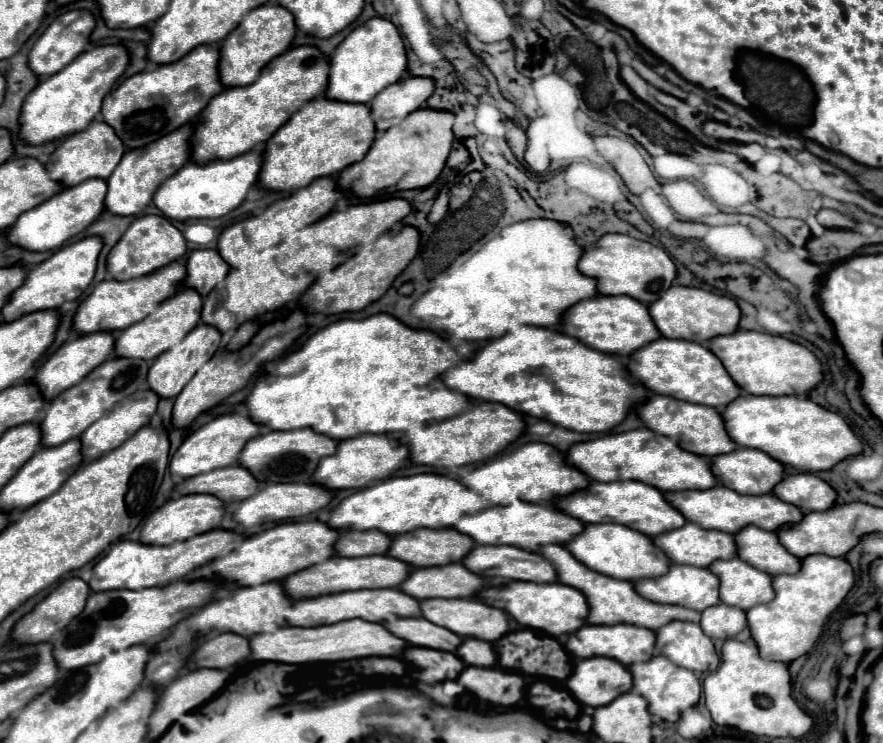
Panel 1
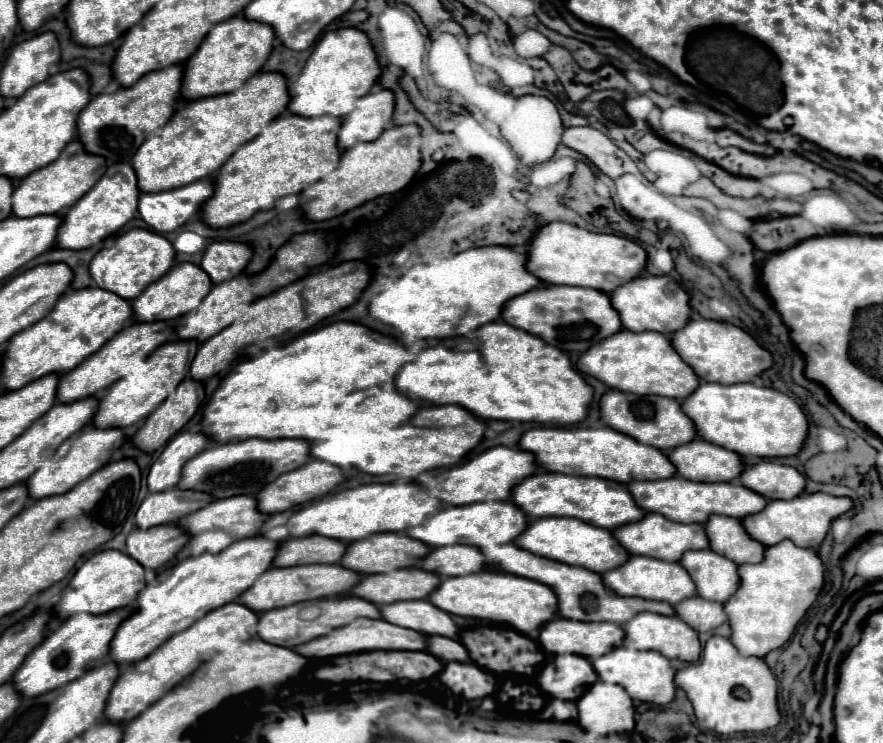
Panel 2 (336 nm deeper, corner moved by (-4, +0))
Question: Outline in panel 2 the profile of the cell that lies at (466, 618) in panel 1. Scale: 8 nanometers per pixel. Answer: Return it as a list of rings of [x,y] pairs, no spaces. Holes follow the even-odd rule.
[[[409,600],[379,606],[381,618],[389,624],[411,628],[415,632],[423,632],[425,636],[447,636],[457,638],[457,626],[451,616],[439,608],[435,608],[429,600]]]

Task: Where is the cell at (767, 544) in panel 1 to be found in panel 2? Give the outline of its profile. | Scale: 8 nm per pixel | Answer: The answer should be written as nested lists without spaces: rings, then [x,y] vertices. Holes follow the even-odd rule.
[[[711,514],[705,522],[709,548],[735,564],[755,564],[763,560],[765,546],[753,540],[737,518]]]

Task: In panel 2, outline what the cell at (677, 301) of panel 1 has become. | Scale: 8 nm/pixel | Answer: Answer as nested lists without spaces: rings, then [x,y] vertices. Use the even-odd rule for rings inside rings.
[[[651,274],[635,276],[635,280],[611,292],[609,298],[611,298],[611,306],[617,310],[621,318],[623,328],[631,332],[653,330],[663,336],[671,336],[673,332],[683,328],[683,324],[687,324],[687,320],[691,318],[689,294],[671,276],[651,276]]]

